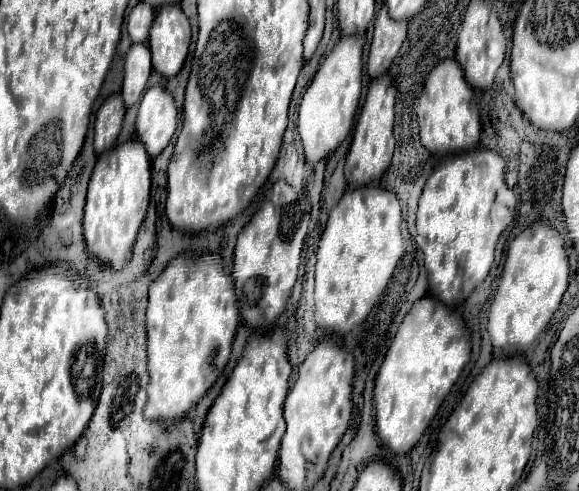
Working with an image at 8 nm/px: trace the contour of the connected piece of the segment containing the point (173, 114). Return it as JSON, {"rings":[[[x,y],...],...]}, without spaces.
{"rings":[[[150,87],[138,109],[136,133],[138,139],[146,145],[150,157],[156,157],[172,139],[178,125],[178,111],[174,97],[164,87]]]}

